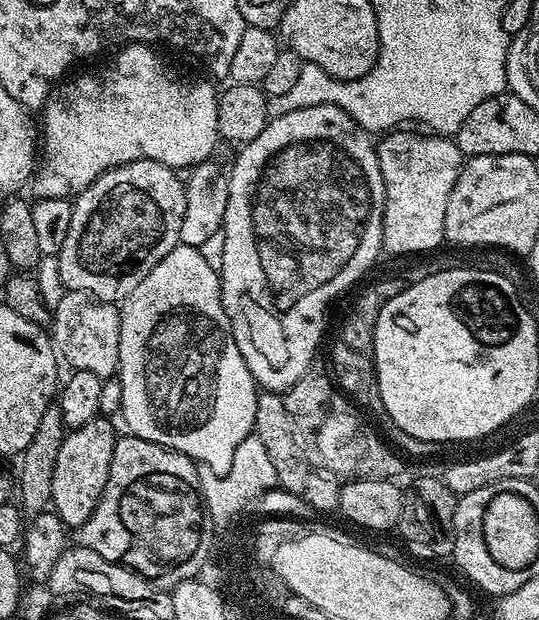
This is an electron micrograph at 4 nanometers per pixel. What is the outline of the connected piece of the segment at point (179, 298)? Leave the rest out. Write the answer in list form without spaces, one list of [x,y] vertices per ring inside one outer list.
[[[181,245],[173,247],[151,269],[148,277],[144,277],[144,281],[140,281],[140,285],[136,285],[136,289],[132,289],[132,293],[128,293],[128,297],[121,300],[118,316],[120,317],[120,361],[116,377],[122,383],[120,419],[126,422],[125,430],[144,441],[152,441],[161,447],[179,451],[180,454],[194,460],[195,464],[212,469],[212,473],[221,475],[228,473],[228,469],[232,469],[232,456],[236,453],[236,445],[240,445],[240,441],[244,441],[244,437],[248,437],[254,430],[260,388],[254,382],[252,373],[236,345],[230,322],[224,313],[219,272],[212,265],[208,265],[208,261],[204,261],[199,248]]]

